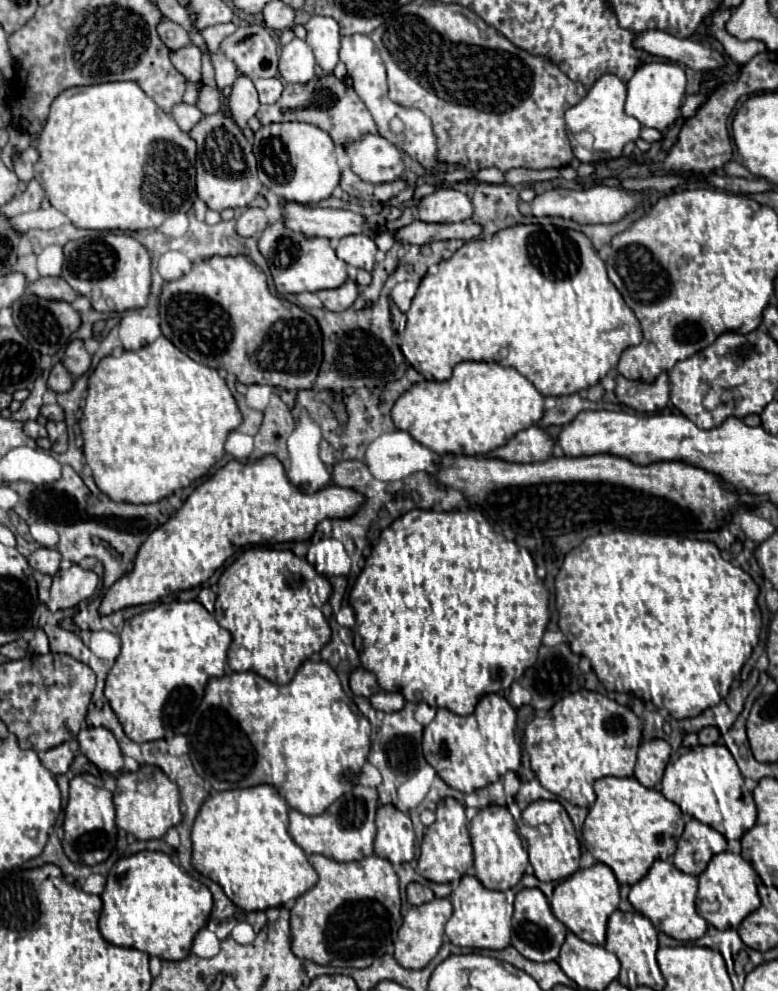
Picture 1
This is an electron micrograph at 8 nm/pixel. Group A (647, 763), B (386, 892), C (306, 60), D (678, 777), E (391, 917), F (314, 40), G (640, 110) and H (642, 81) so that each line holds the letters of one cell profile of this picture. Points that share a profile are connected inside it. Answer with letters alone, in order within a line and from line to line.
A
B E
C
D
F
G H

